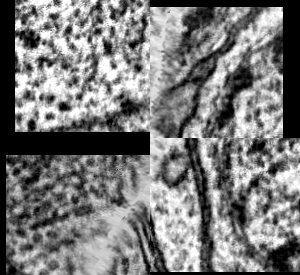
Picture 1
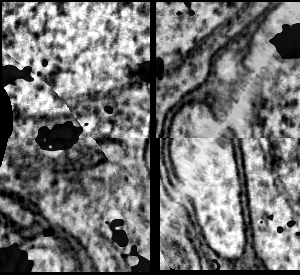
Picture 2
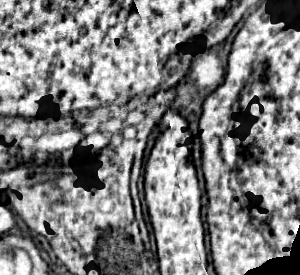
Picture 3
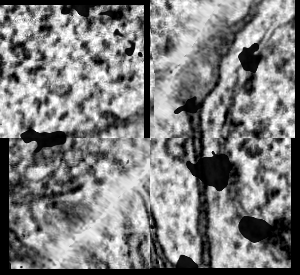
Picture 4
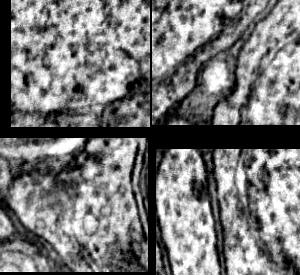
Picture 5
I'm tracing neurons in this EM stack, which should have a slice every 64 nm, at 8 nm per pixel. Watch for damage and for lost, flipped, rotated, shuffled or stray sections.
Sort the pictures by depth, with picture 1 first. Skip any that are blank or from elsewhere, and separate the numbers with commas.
1, 4, 2, 5, 3

